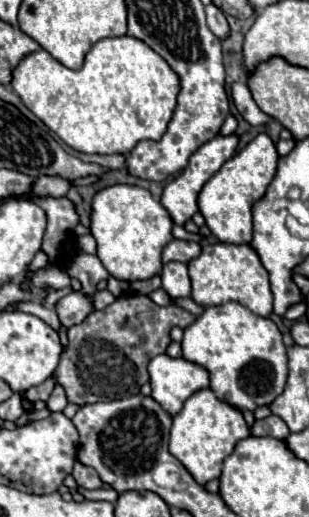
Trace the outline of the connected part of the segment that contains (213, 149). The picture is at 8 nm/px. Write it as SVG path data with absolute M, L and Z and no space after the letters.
M235 133L231 135L217 135L211 141L203 143L191 157L189 157L189 165L171 181L165 185L163 195L161 195L161 205L169 211L173 223L183 225L187 219L193 217L193 213L197 213L197 193L199 189L219 171L219 167L235 153L239 143L239 137Z

